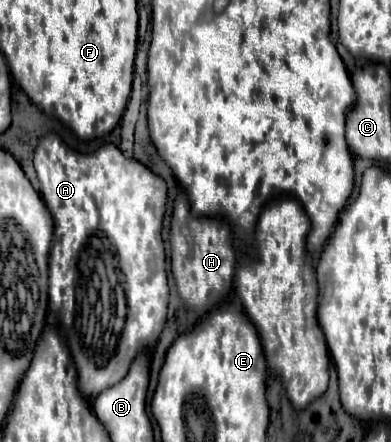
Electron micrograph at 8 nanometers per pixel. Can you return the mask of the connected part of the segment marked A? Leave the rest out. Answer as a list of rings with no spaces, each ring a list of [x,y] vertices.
[[[56,133],[40,139],[34,151],[34,167],[40,181],[40,195],[54,219],[50,307],[58,317],[60,329],[64,327],[78,367],[80,391],[88,399],[94,399],[100,391],[124,379],[140,349],[154,349],[166,319],[166,255],[160,237],[166,209],[166,181],[140,161],[126,157],[114,143],[102,145],[94,153],[80,153],[70,149]]]

